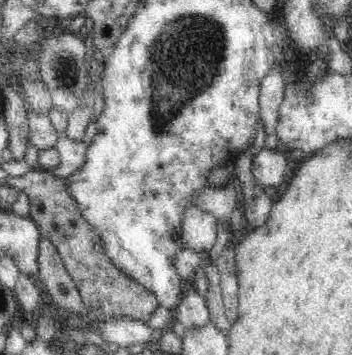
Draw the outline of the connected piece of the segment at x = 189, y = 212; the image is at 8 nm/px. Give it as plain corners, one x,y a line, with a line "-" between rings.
190,204
184,210
182,218
182,239
184,246
193,251
211,250
218,241
216,232
219,231
217,220
200,207

